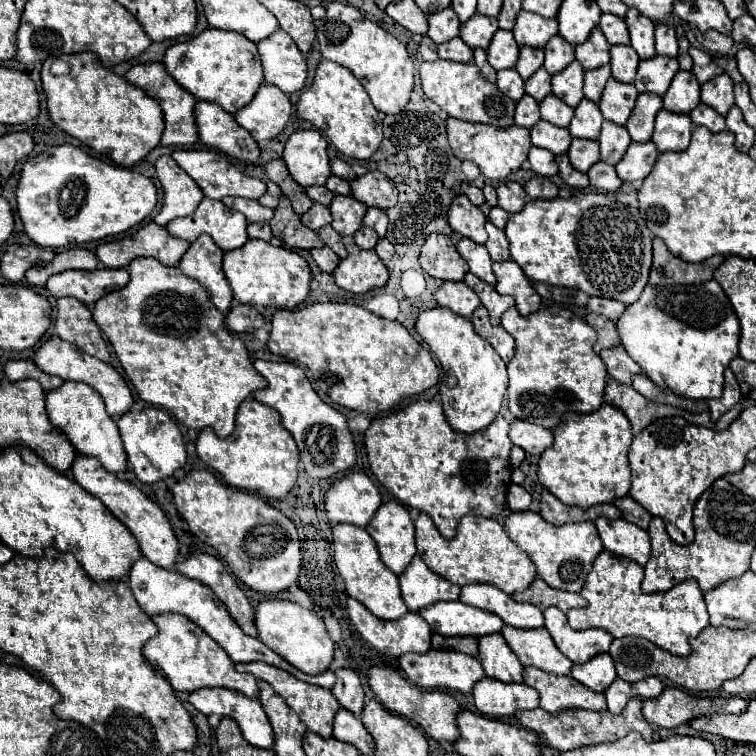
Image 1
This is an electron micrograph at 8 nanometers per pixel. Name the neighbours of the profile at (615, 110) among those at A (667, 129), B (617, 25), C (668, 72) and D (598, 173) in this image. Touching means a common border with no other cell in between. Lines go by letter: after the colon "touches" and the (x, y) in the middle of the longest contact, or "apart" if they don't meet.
A: apart
B: apart
C: touches (636, 88)
D: apart

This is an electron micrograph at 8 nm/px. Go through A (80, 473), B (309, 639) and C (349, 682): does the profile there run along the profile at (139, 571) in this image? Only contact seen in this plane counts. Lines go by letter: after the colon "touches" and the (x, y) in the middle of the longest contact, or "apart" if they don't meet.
A: touches (156, 564)
B: touches (288, 661)
C: touches (335, 680)

